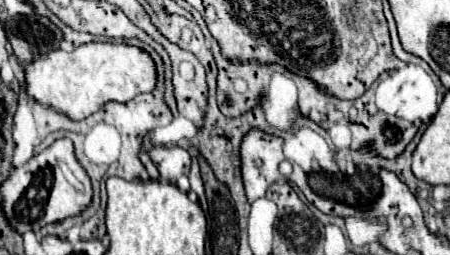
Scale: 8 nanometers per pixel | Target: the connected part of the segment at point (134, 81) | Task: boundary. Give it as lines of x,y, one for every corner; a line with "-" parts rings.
87,43
73,51
51,51
25,65
25,91
71,119
85,119
97,113
105,103
127,103
135,95
153,91
157,69
153,57
127,43

